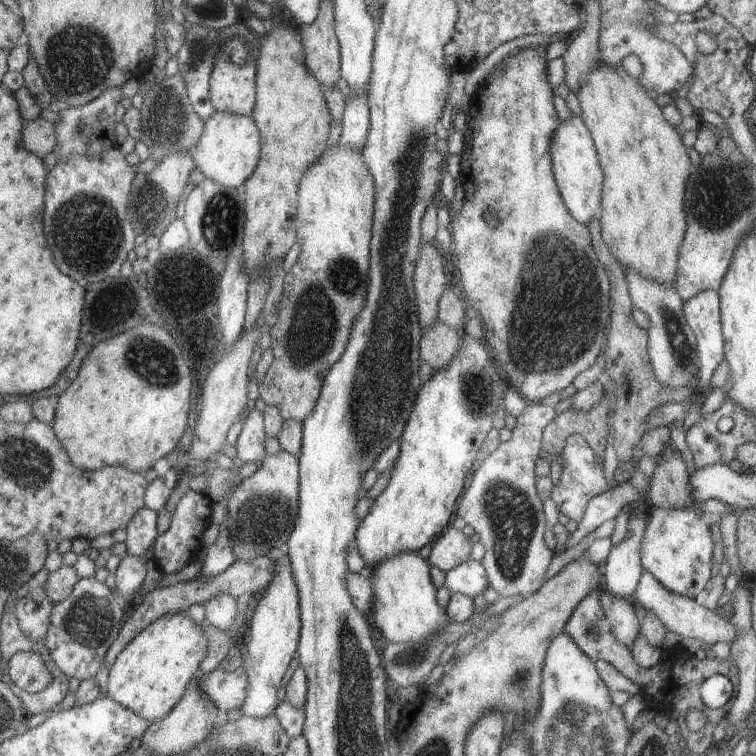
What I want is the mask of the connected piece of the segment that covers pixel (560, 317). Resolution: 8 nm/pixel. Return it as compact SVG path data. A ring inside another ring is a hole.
M530 46L530 48L522 49L516 56L507 56L501 64L492 70L494 72L493 80L478 87L471 96L470 110L467 113L468 128L464 132L464 147L460 154L462 157L460 178L465 190L466 202L464 202L464 207L458 214L452 214L452 224L450 226L453 250L451 268L454 283L459 292L463 294L464 301L468 306L475 307L480 312L485 332L483 341L487 344L492 358L498 362L502 375L508 382L508 387L513 388L531 403L539 403L553 393L561 392L574 382L574 378L577 378L578 374L596 363L600 352L603 352L607 346L607 331L611 320L610 294L612 288L608 274L596 256L589 228L570 216L568 208L564 206L564 202L560 198L561 194L556 188L554 174L552 174L550 146L552 146L552 134L558 128L560 118L558 118L554 106L554 96L557 94L556 88L550 86L548 74L546 74L546 66L548 66L546 51L547 47ZM486 212L496 214L498 226L490 226L486 222L486 218L484 218Z

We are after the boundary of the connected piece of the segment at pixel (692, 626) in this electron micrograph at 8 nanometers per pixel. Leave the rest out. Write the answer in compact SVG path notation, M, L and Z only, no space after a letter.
M646 570L642 572L640 583L633 595L633 601L638 602L644 609L654 612L669 632L678 633L681 638L700 639L710 646L718 642L732 643L734 638L738 636L736 628L727 618L700 606L692 597L684 597L678 593L670 592Z

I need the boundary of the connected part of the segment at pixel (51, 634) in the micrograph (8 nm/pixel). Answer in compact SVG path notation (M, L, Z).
M95 576L79 578L70 596L53 606L43 643L66 677L77 678L80 682L95 678L108 649L123 627L124 612L129 606Z

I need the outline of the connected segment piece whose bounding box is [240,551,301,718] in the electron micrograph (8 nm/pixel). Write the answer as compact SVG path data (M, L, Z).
M287 551L284 554L281 559L275 561L275 571L265 588L265 594L258 601L253 615L247 620L251 640L245 646L248 654L244 659L244 667L249 687L247 699L240 709L244 715L251 717L264 718L275 714L275 708L280 703L277 699L277 690L292 658L297 655L301 629L299 592L291 558Z

